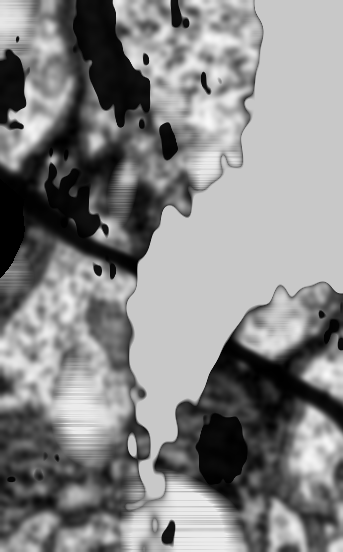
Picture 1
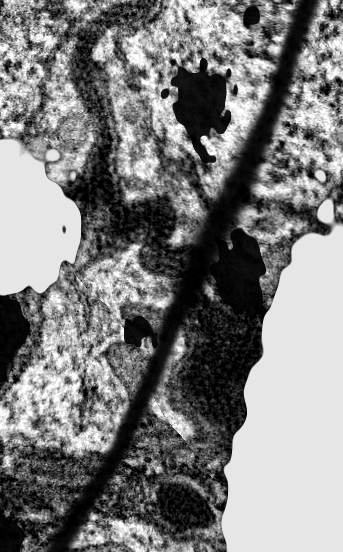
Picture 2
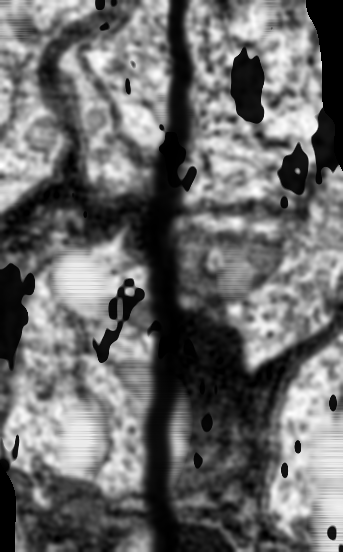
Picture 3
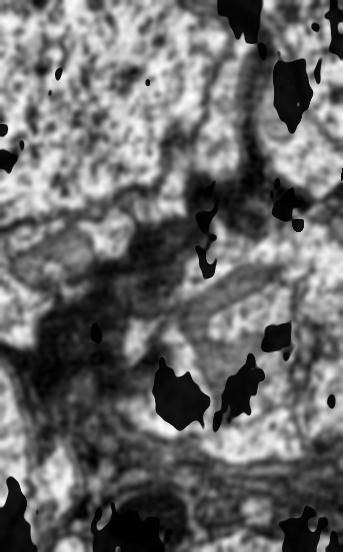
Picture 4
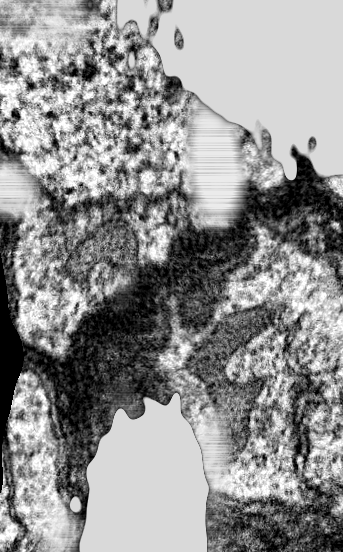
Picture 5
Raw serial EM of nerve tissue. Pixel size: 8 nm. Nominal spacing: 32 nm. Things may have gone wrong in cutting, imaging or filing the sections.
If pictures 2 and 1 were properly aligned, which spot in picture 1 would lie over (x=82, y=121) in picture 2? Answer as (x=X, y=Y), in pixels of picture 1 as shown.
(x=66, y=62)

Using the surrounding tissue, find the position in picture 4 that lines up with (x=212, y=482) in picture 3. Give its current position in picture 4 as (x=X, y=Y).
(x=125, y=453)

